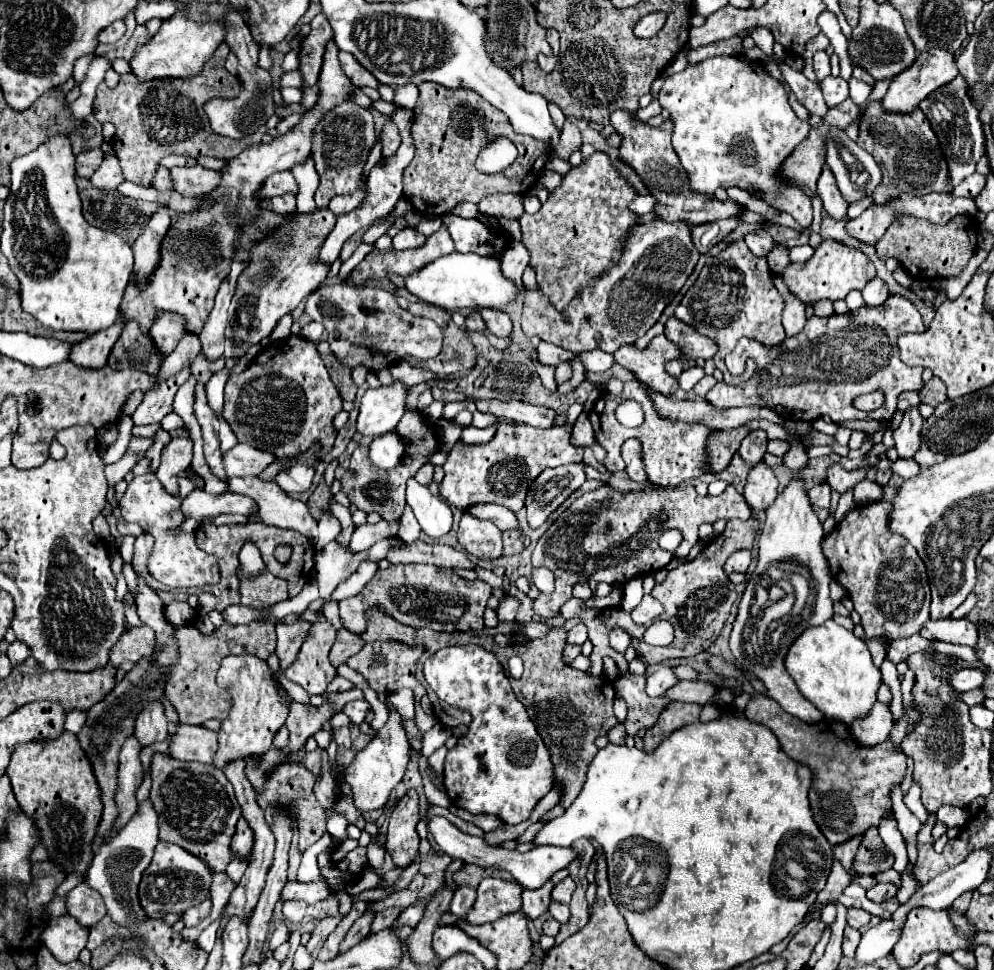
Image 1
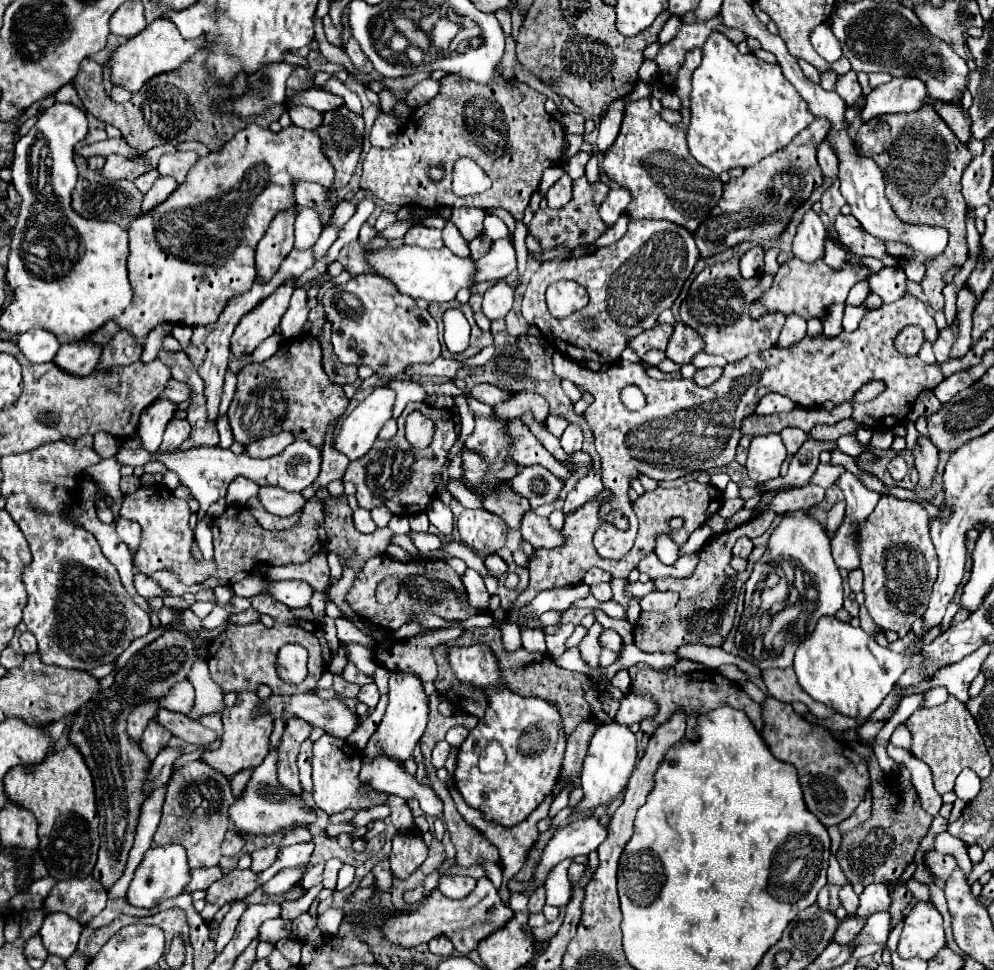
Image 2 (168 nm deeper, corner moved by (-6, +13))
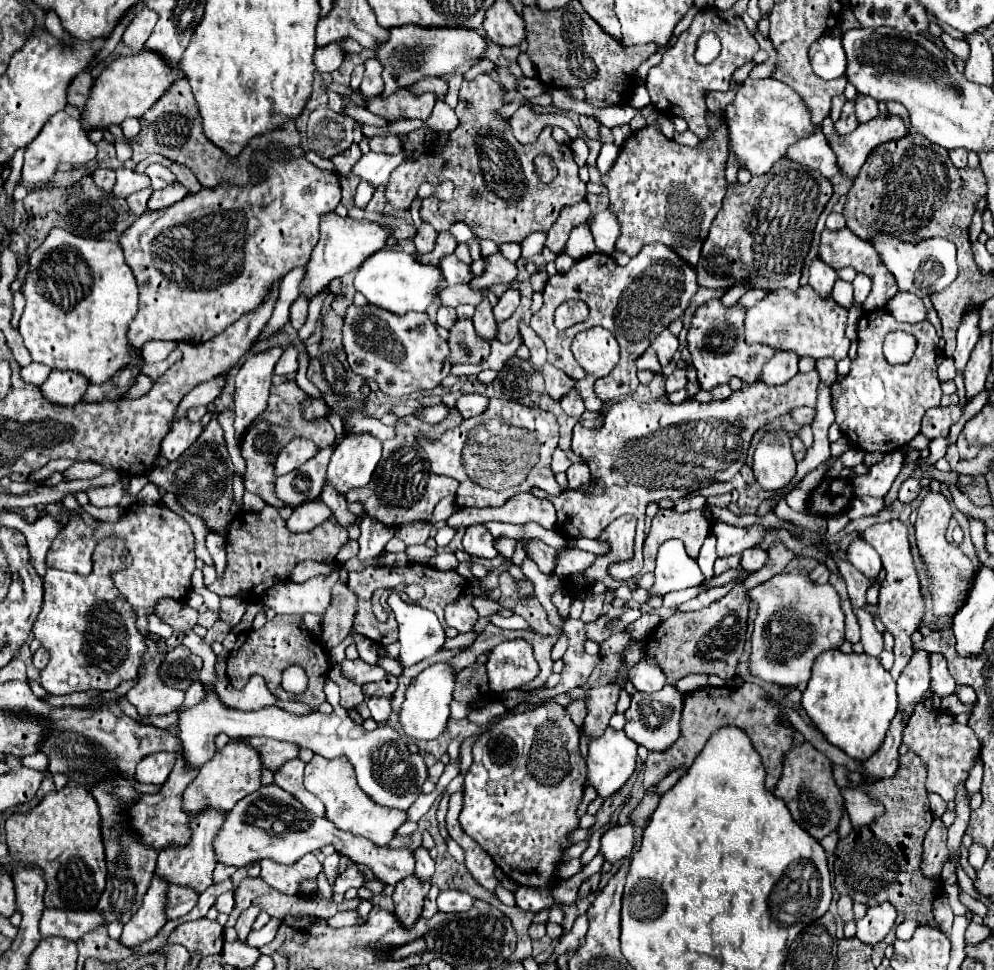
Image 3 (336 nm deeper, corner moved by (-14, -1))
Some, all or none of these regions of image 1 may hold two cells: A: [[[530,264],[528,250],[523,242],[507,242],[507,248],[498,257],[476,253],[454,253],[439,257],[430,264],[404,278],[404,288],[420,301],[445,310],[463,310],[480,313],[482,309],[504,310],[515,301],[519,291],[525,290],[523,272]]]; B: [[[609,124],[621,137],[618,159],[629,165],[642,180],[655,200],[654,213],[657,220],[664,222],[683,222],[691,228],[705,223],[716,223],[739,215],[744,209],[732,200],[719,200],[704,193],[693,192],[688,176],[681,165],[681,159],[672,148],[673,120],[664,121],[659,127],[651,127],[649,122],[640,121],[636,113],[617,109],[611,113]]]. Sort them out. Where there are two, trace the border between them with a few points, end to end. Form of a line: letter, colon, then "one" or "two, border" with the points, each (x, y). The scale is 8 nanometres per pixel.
A: two, border (498, 257), (499, 268), (502, 273), (519, 290)
B: one

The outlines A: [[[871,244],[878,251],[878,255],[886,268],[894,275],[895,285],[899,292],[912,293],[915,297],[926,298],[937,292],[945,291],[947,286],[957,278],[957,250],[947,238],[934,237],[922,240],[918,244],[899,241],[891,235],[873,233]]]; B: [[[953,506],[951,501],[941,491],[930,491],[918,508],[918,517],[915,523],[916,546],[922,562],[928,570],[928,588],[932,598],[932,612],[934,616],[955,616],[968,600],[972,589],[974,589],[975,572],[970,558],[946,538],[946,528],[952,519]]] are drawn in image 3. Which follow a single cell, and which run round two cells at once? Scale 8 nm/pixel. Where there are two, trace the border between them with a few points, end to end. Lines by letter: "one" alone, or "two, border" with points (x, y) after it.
A: one
B: one

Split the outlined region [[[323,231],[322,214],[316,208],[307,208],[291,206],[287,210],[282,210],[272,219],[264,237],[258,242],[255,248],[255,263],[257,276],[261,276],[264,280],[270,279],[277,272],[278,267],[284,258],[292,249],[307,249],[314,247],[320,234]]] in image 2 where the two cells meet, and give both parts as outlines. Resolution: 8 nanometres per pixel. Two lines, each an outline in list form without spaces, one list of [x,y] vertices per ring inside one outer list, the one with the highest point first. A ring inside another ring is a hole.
[[[291,206],[272,219],[264,237],[255,248],[257,276],[261,276],[264,280],[270,279],[288,253],[295,248],[294,226],[298,213],[296,206]]]
[[[299,207],[295,223],[295,242],[297,249],[314,247],[323,231],[322,214],[316,208]]]

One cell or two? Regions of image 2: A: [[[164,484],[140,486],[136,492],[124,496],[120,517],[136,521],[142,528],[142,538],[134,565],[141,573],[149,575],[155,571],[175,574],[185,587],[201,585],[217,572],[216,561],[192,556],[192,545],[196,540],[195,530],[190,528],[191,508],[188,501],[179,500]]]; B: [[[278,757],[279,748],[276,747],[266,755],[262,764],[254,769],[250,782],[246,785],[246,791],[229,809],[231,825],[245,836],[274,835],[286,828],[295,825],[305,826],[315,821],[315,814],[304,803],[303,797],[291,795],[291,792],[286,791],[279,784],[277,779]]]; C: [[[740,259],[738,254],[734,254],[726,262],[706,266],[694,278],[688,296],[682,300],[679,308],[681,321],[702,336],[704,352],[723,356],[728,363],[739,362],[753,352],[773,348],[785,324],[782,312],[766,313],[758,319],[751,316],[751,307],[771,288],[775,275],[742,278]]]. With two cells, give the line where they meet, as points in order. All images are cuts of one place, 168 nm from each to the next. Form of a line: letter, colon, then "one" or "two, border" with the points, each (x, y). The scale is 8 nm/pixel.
A: one
B: one
C: one

